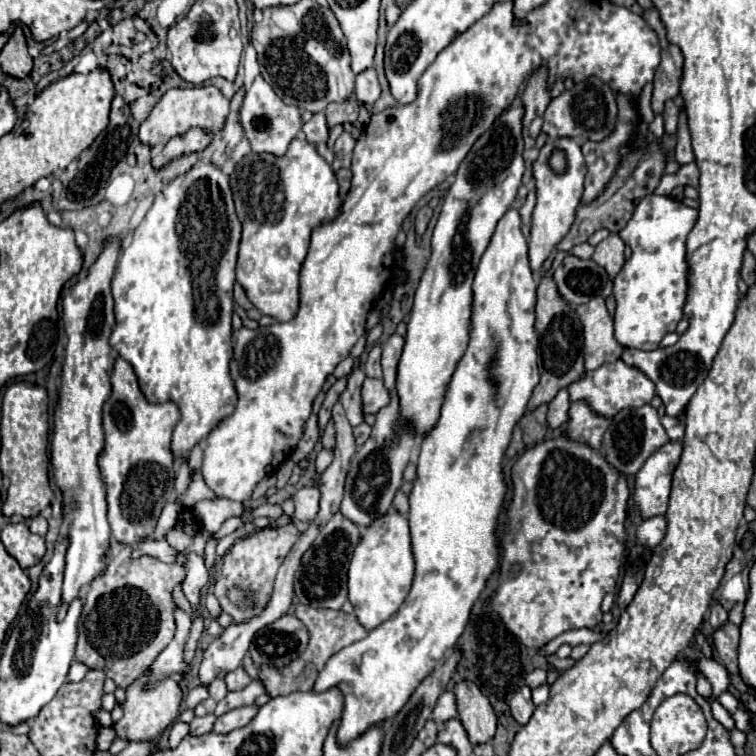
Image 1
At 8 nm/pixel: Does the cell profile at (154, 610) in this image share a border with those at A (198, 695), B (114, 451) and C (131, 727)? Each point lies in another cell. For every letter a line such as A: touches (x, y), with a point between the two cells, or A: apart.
A: apart
B: touches (124, 544)
C: touches (135, 679)

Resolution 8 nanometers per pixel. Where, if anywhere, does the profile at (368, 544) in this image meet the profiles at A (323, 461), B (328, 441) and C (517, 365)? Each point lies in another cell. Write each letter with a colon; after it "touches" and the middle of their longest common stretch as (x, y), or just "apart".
A: apart
B: apart
C: touches (412, 578)

